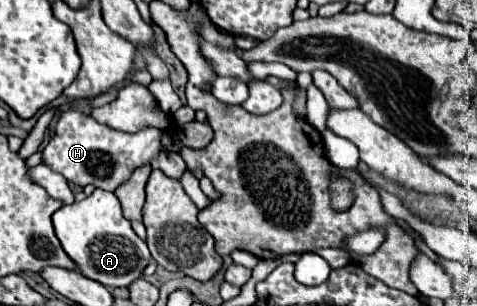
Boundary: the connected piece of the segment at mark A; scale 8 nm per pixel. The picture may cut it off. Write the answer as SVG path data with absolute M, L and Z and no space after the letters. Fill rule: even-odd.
M96 189L84 201L60 207L52 215L52 221L56 237L64 251L78 263L80 273L104 287L128 287L142 275L152 259L146 243L132 231L130 221L122 215L118 197L110 191Z

